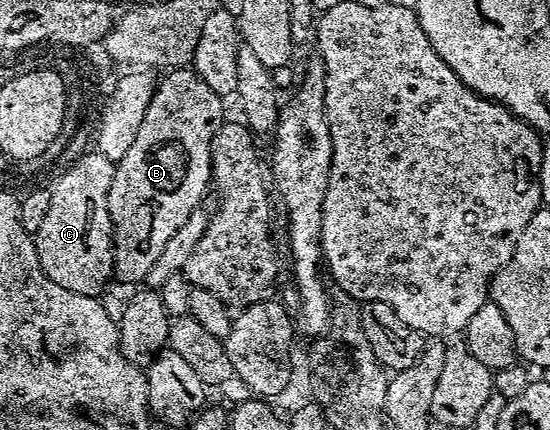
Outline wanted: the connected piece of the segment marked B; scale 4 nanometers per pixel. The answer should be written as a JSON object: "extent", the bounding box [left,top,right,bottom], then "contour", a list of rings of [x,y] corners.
{"extent":[106,67,223,281],"contour":[[[189,67],[178,68],[157,81],[144,122],[140,122],[128,154],[116,161],[112,186],[106,195],[114,276],[143,281],[160,250],[164,250],[164,242],[203,203],[202,194],[212,178],[210,147],[223,119],[222,104],[214,100],[214,95]]]}

